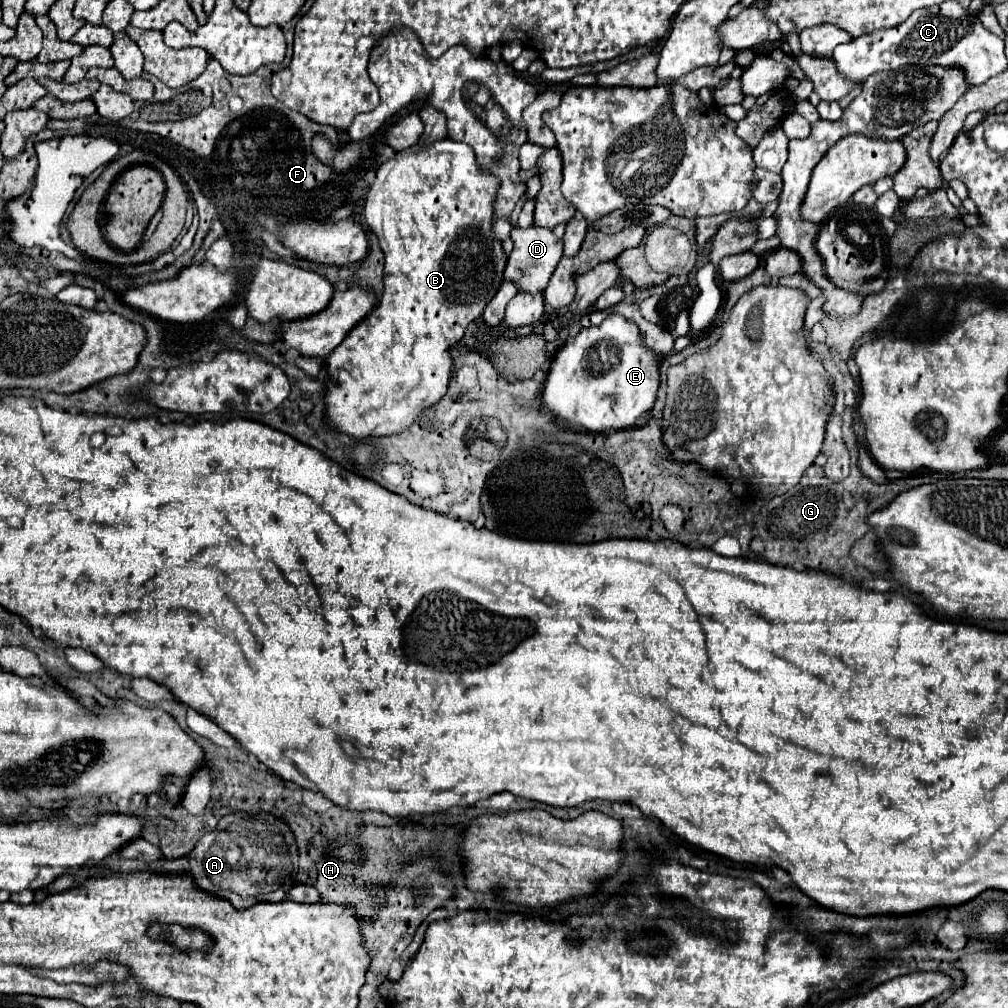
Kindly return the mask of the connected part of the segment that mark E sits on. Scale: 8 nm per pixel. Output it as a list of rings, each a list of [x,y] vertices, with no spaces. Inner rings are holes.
[[[613,313],[601,325],[581,329],[577,337],[569,339],[557,353],[557,359],[549,369],[547,381],[543,385],[543,407],[549,409],[561,423],[565,423],[571,429],[603,433],[605,429],[635,427],[637,421],[653,409],[657,389],[661,383],[659,365],[661,357],[655,355],[651,347],[647,347],[637,323]]]

